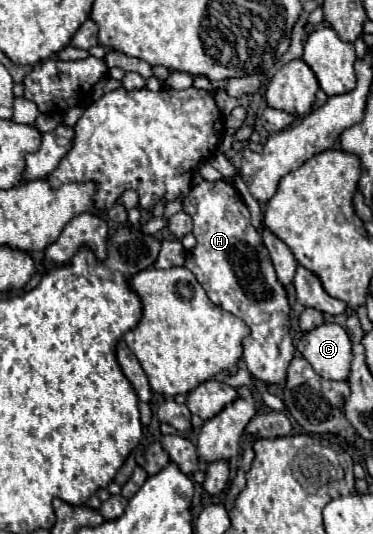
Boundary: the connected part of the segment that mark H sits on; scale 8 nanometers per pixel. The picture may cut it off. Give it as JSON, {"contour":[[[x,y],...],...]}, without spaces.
{"contour":[[[200,181],[184,197],[184,211],[194,219],[196,247],[186,253],[186,267],[196,275],[212,303],[244,319],[252,335],[244,341],[244,361],[248,371],[272,385],[282,383],[286,367],[294,357],[290,337],[288,293],[278,283],[270,255],[250,221],[238,189],[228,181]]]}

